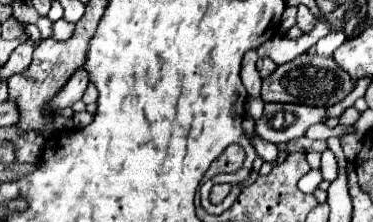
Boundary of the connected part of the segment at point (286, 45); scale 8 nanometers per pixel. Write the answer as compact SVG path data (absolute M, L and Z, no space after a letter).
M325 22L317 23L315 29L308 33L301 35L299 39L285 39L285 37L271 37L267 43L263 43L257 49L259 57L269 57L273 59L277 65L289 63L295 57L307 53L321 37L331 32L331 26Z

